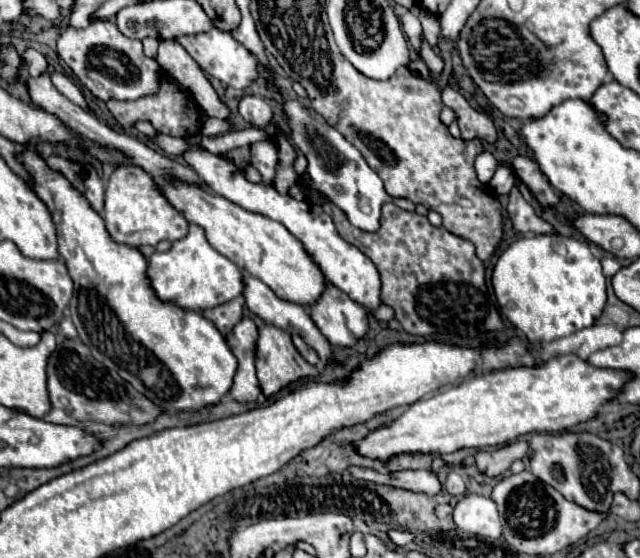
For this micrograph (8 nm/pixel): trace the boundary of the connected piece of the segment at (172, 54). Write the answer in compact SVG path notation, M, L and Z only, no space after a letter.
M162 40L156 54L156 62L164 70L172 72L172 76L176 76L176 80L180 80L180 84L184 84L184 88L192 92L194 100L208 116L230 120L230 108L220 100L220 96L212 88L200 66L188 56L188 52L184 52L184 48L180 48L180 44Z

